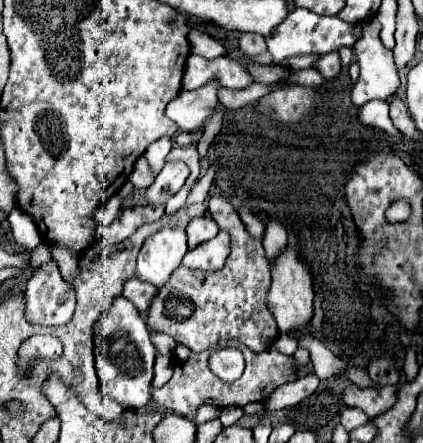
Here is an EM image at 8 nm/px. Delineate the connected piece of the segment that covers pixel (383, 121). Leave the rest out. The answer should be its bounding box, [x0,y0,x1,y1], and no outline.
[358,100,401,142]

